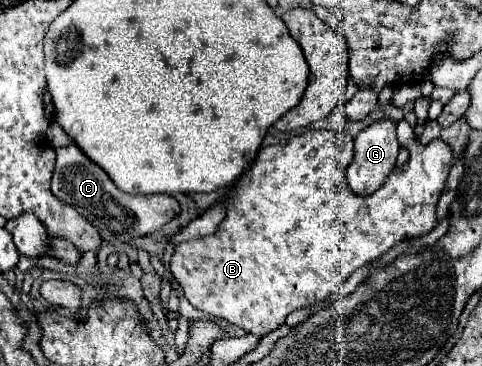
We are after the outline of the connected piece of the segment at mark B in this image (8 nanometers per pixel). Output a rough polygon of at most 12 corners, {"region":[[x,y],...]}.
{"region":[[353,137],[262,148],[212,236],[188,302],[264,336],[428,234],[452,148],[346,182]]}

